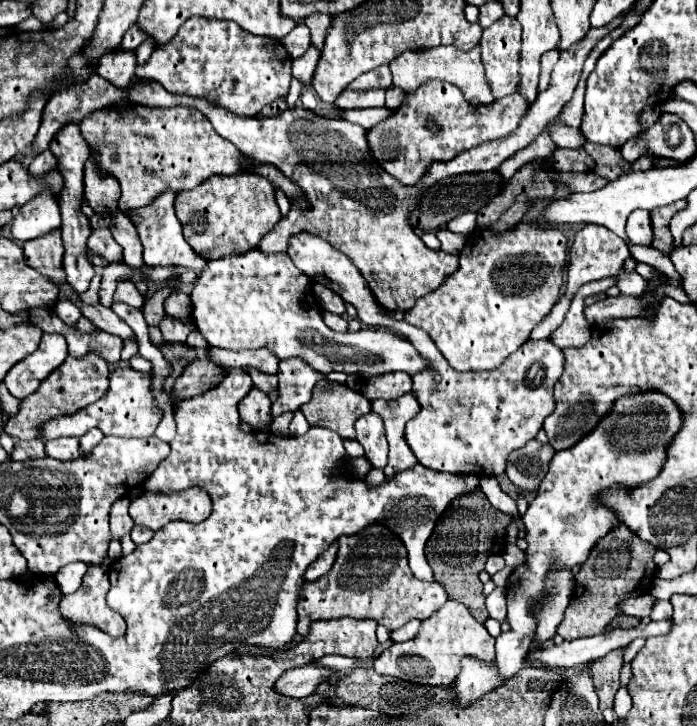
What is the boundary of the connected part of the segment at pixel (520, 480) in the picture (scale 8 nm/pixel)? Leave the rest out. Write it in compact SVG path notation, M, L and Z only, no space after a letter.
M529 440L529 444L509 454L505 474L521 492L525 492L525 488L533 492L539 488L541 480L545 478L545 472L549 470L549 460L553 458L553 454L555 450L549 444Z

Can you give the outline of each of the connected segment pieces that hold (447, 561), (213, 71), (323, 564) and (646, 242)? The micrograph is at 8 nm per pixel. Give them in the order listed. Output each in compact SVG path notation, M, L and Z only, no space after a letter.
M483 494L461 496L453 502L473 502L473 506L453 504L439 518L439 522L425 546L425 556L435 574L435 580L445 586L449 598L459 600L461 604L465 604L469 608L469 612L475 618L485 622L489 618L489 614L485 610L485 596L483 596L483 584L479 582L479 572L485 568L489 554L493 550L497 550L495 538L505 538L505 528L509 526L511 516L493 508Z
M193 16L179 28L173 40L159 44L155 48L151 58L143 66L137 68L137 76L147 76L147 78L157 80L167 92L193 96L193 98L205 98L239 116L257 116L263 106L271 104L275 98L289 94L291 56L287 54L285 46L279 40L265 38L265 36L253 36L235 22Z
M337 542L331 546L331 548L327 548L325 550L325 554L321 554L307 570L305 570L305 580L307 582L313 582L313 580L317 580L317 578L321 578L325 572L329 572L329 568L333 566L333 562L335 562L335 556L337 556Z
M635 210L629 214L627 220L627 236L633 244L641 246L651 246L653 240L653 228L651 228L651 218L649 212L645 210Z

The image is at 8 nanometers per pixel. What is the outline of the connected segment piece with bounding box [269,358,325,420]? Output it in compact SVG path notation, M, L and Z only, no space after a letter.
M289 358L279 362L279 398L271 406L271 420L283 412L297 412L311 398L313 386L325 378L325 374L309 368L301 358Z

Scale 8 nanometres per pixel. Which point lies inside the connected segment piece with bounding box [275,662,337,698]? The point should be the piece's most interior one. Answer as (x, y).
(300, 682)

